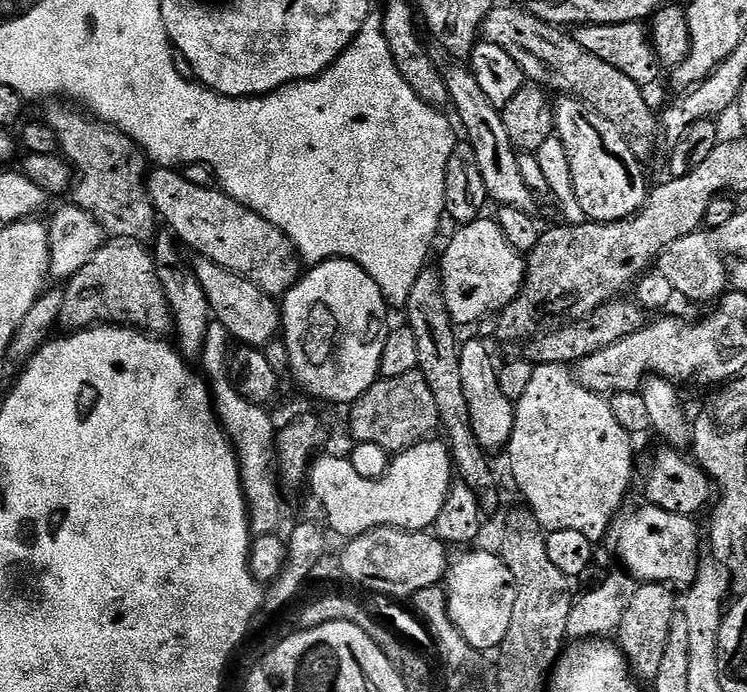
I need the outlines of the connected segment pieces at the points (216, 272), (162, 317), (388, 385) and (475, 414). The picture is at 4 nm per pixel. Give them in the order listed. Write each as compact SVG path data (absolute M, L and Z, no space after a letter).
M203 258L197 259L194 271L208 299L211 315L226 326L233 341L249 348L263 349L264 344L277 339L282 332L282 308L273 297L267 296L254 282L246 282L238 274Z
M113 239L105 243L104 247L67 281L64 297L60 307L59 323L65 324L68 330L83 330L97 326L127 326L139 330L144 334L151 334L156 338L168 338L173 335L172 311L166 302L166 294L162 290L162 282L156 273L156 261L152 253L143 243L135 240Z
M417 370L410 374L401 374L399 378L380 378L375 384L357 398L351 405L348 416L348 428L352 431L352 440L357 444L382 446L390 454L405 452L408 448L427 440L432 431L440 428L438 406L434 406L434 394L426 386L426 378Z
M483 339L465 340L459 345L460 361L458 362L458 374L462 374L462 391L466 393L466 406L470 408L470 426L474 430L474 438L485 450L492 448L507 449L508 440L511 438L511 430L514 428L515 410L514 402L502 394L498 386L498 364L492 361L492 352L487 348Z

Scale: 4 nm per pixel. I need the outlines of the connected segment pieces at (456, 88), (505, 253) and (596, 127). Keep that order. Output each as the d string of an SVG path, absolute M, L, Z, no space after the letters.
M452 62L452 65L450 65L448 69L444 68L442 73L443 73L444 82L446 86L448 87L448 92L451 96L451 99L450 99L451 107L453 106L456 107L457 117L455 116L455 119L458 121L458 124L459 124L458 119L460 119L461 125L459 124L459 127L462 129L462 132L463 132L462 127L464 127L464 132L466 135L468 135L468 136L465 136L466 143L469 146L471 146L472 149L474 150L474 158L478 158L478 167L482 169L482 182L486 182L486 190L488 191L489 197L491 197L491 199L495 201L497 205L503 206L505 208L513 208L514 210L522 210L523 212L532 212L533 209L535 209L534 206L536 204L537 197L530 190L530 188L526 186L524 182L522 182L522 174L518 170L518 162L516 161L518 152L517 152L517 149L512 147L512 143L510 142L510 134L506 134L506 126L504 125L504 123L502 122L502 118L500 117L501 109L495 108L495 106L493 106L493 104L490 102L490 98L486 98L486 94L482 94L481 88L479 88L478 86L478 78L474 78L474 74L467 67L461 66L459 63L456 63L456 62Z
M481 218L473 224L463 225L452 236L444 257L438 263L440 285L444 288L446 310L452 315L452 323L473 324L478 318L499 313L524 287L526 260L521 253L506 242L495 219Z
M561 95L554 104L554 132L559 136L562 146L566 146L566 158L570 158L570 174L574 177L574 194L578 196L578 206L582 206L589 221L609 224L635 216L640 211L640 207L648 201L650 183L640 169L643 168L641 161L636 159L630 146L626 146L626 138L622 138L622 134L618 134L618 130L614 130L614 126L610 126L602 114L590 110L590 106L575 96Z

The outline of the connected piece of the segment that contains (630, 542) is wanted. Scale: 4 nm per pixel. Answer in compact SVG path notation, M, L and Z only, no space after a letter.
M643 506L637 512L632 512L620 525L614 528L616 532L616 552L624 563L623 571L636 579L636 582L645 584L666 584L677 589L686 590L696 581L698 571L698 551L696 552L696 528L693 521L686 516L670 514L670 510L662 510L651 506Z

